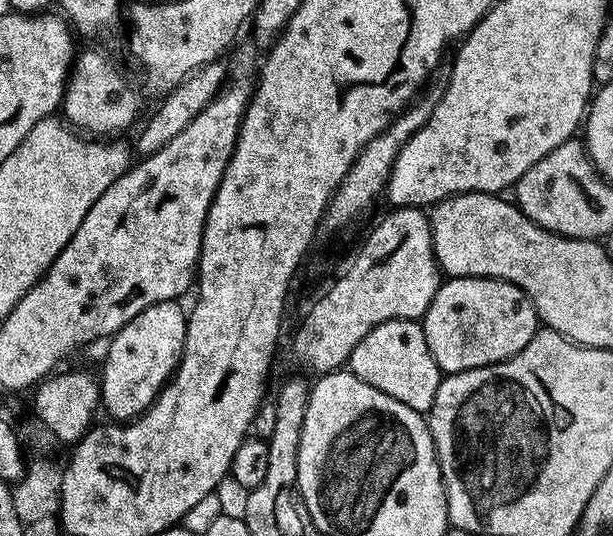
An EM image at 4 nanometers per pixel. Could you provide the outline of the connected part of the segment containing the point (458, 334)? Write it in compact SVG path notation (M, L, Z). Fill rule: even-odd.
M445 278L434 293L434 301L426 309L422 320L426 333L426 345L430 345L430 353L441 372L456 375L460 371L478 369L495 363L505 363L514 357L530 341L538 330L536 310L530 297L518 285L508 283L504 279L454 279Z

